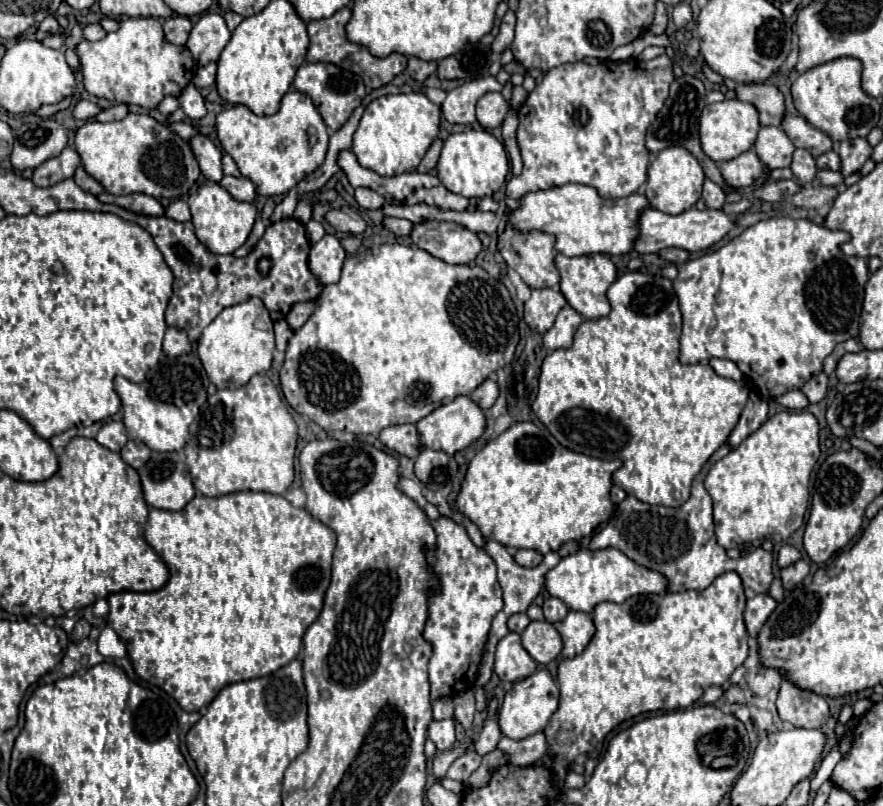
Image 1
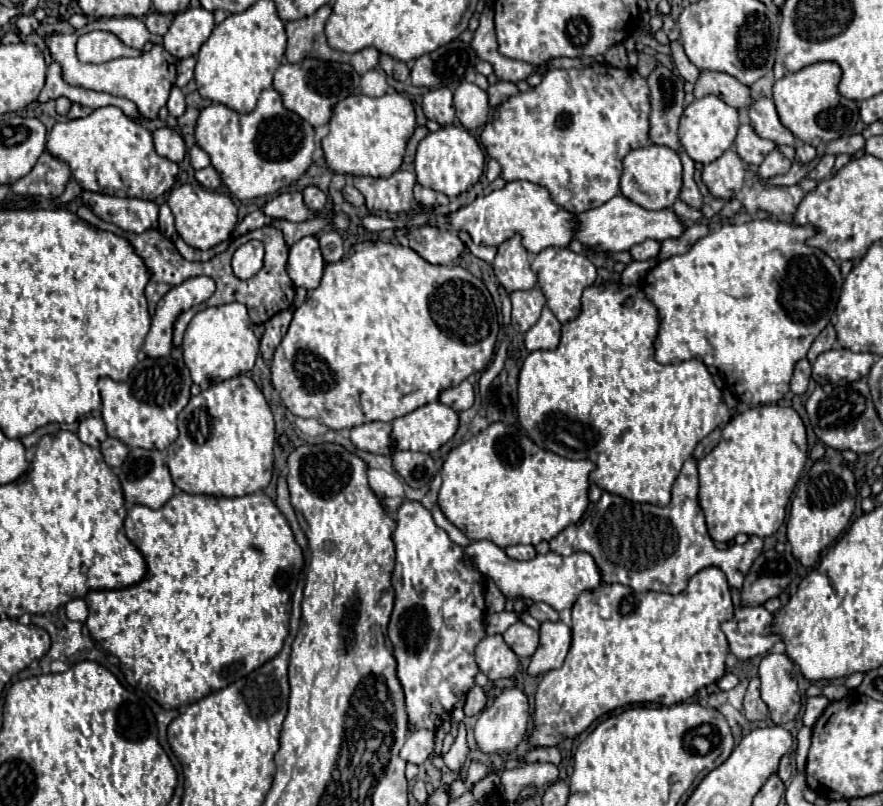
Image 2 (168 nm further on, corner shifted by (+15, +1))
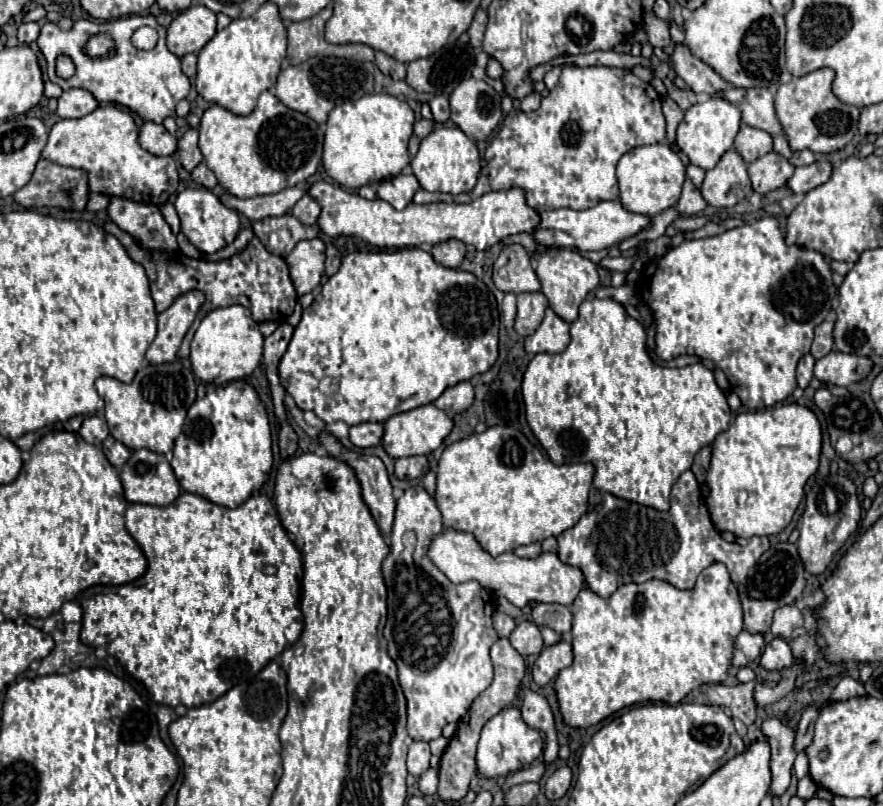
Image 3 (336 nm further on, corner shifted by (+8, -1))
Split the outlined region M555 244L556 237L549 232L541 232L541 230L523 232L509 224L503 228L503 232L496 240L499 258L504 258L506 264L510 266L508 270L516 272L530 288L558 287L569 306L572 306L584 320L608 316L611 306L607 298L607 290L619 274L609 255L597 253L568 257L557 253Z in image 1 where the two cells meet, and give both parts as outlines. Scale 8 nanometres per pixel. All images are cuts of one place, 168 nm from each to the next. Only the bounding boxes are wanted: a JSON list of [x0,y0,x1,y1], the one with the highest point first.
[[496,225,560,289],[554,253,619,320]]

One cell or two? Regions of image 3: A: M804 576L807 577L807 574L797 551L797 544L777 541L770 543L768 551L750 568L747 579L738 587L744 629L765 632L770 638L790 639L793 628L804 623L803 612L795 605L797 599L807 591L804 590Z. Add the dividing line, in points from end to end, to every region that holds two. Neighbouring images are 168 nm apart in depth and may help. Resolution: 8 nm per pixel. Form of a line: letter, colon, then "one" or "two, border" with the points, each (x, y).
A: two, border (794, 604), (784, 604), (773, 613), (768, 633)

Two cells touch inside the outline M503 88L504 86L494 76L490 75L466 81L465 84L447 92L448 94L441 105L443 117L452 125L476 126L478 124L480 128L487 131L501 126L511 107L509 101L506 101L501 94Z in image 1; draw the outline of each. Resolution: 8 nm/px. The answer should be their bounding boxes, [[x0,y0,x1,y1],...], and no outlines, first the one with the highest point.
[[443,76,504,126],[476,92,509,131]]

